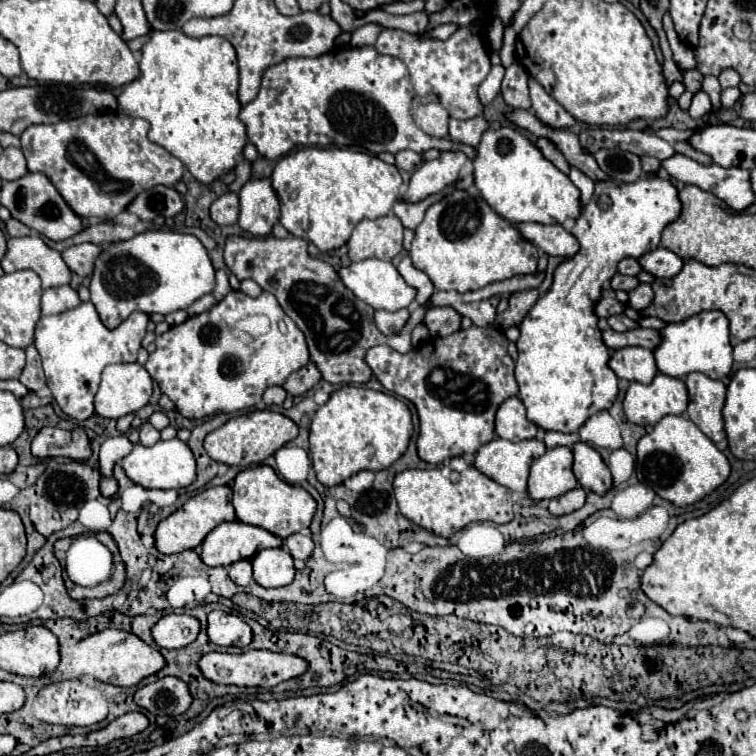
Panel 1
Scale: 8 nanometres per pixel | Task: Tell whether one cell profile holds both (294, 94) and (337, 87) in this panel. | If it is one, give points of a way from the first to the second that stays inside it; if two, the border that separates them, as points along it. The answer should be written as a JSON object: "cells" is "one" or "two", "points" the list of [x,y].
{"cells":"one","points":[[323,90]]}

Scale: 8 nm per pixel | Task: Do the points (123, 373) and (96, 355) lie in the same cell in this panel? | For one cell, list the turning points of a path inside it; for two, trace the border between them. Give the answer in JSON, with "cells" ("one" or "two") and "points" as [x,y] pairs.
{"cells":"two","points":[[94,413],[94,397],[97,393],[97,390],[99,389],[100,377],[103,373],[103,370],[107,366],[110,366],[111,364],[137,362]]}

